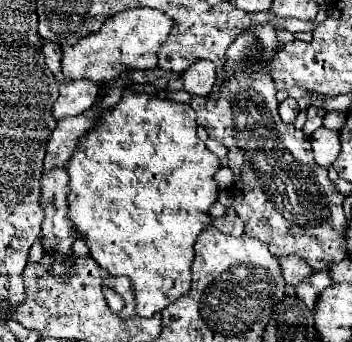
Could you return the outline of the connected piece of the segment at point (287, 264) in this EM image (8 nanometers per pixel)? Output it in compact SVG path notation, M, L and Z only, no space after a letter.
M280 255L278 263L282 267L282 275L286 283L294 287L312 273L312 267L308 267L308 263L304 263L304 259L300 259L298 255Z

